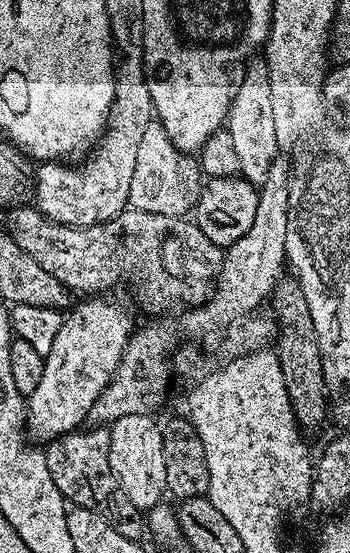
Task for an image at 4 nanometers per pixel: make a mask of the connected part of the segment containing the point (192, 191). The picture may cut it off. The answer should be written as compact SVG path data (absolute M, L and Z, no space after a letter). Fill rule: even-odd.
M151 121L148 129L144 129L144 137L140 137L140 149L136 149L136 173L132 173L129 206L144 213L182 217L193 212L203 186L204 175L199 164L168 141L168 133L164 133L161 123Z

